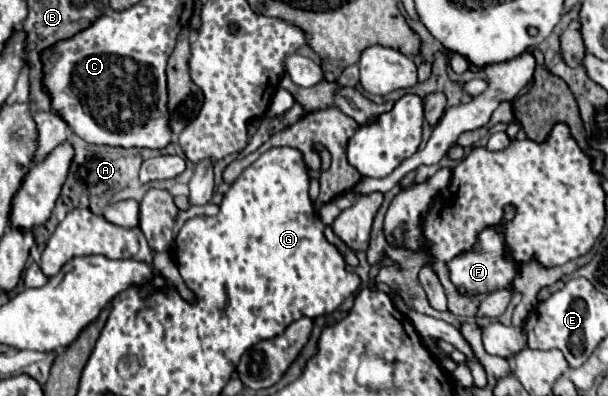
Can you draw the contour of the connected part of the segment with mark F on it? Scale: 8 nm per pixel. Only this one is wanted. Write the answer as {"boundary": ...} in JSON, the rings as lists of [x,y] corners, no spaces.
{"boundary":[[[500,224],[496,226],[486,226],[484,230],[480,230],[480,234],[476,236],[476,244],[458,254],[456,258],[452,258],[450,262],[446,262],[446,268],[448,268],[448,276],[450,276],[450,282],[458,288],[458,290],[464,290],[468,296],[478,296],[478,294],[494,294],[498,290],[512,290],[512,282],[514,278],[518,276],[518,264],[506,256],[508,252],[508,246],[504,242],[504,232],[498,228]]]}

